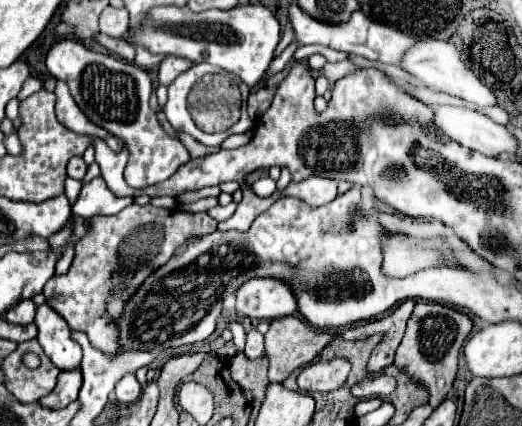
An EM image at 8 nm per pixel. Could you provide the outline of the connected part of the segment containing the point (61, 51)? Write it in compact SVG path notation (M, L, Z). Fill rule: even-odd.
M77 40L57 42L49 50L45 64L51 76L67 82L77 106L93 124L105 128L113 136L119 136L127 142L131 150L125 168L125 178L129 186L147 188L159 184L173 176L177 168L191 158L187 148L179 142L179 138L171 138L161 128L155 112L151 110L149 98L153 94L153 86L147 70L123 58L93 52Z

